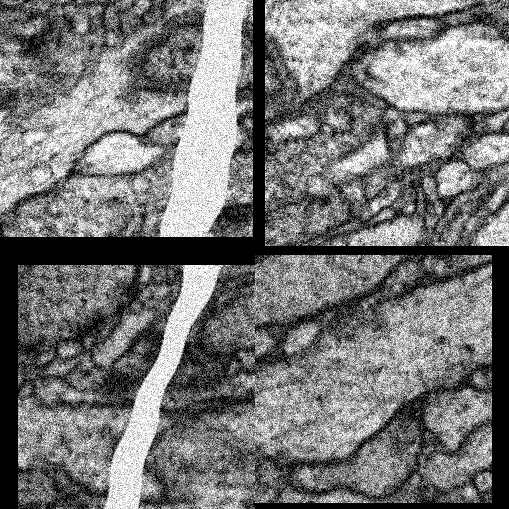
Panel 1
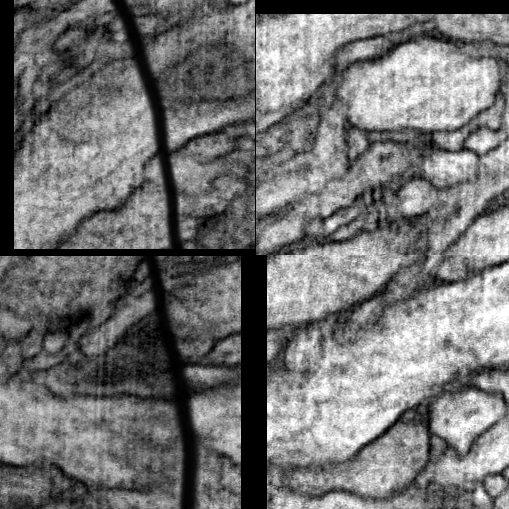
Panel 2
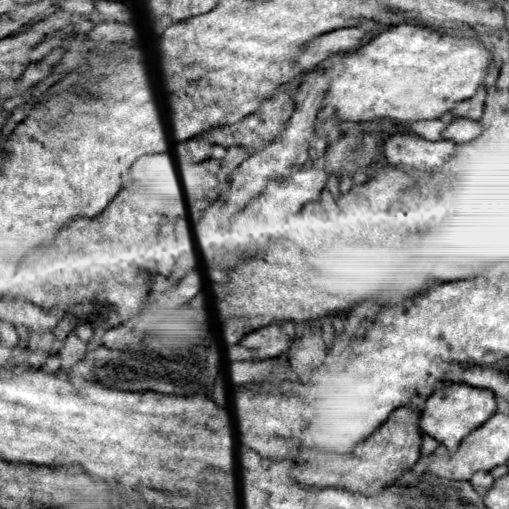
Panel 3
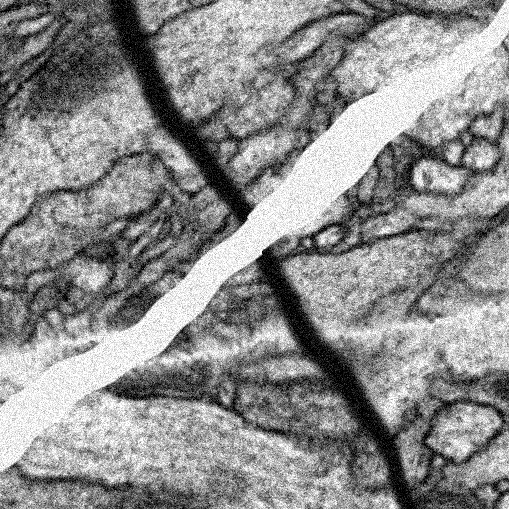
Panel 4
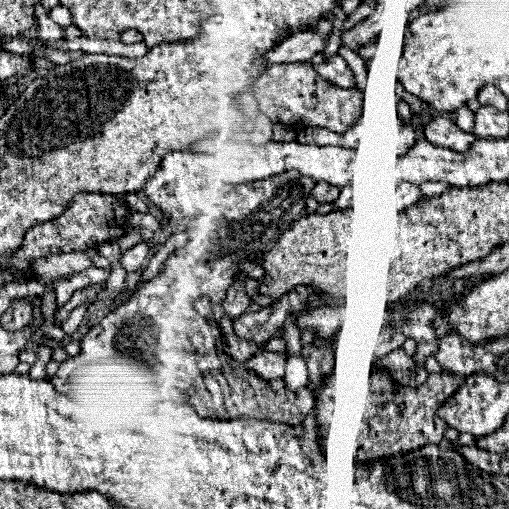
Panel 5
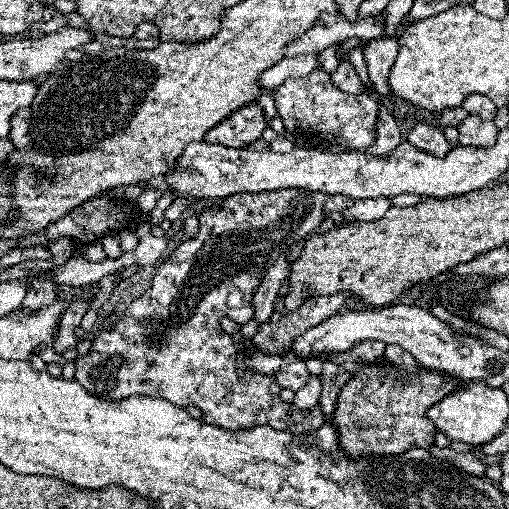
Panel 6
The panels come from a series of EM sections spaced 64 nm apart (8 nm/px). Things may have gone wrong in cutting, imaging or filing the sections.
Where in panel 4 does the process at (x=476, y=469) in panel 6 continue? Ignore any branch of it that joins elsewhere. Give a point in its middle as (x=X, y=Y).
(x=488, y=495)

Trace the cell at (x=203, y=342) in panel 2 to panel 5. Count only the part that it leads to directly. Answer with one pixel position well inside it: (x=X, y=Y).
(x=237, y=303)

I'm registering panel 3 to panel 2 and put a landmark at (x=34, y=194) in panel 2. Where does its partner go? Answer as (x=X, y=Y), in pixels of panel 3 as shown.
(x=13, y=202)

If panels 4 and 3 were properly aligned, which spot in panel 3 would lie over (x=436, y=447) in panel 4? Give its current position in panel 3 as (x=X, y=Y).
(x=430, y=429)

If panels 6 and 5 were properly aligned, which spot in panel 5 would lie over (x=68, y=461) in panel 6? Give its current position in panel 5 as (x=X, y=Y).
(x=46, y=467)

